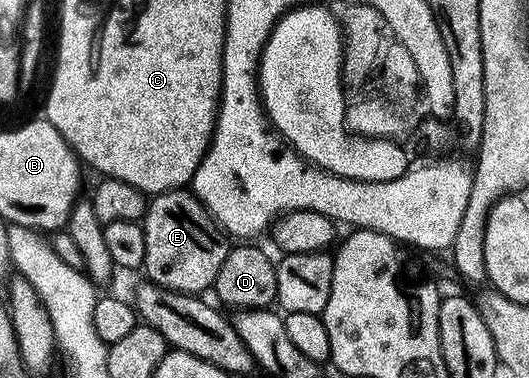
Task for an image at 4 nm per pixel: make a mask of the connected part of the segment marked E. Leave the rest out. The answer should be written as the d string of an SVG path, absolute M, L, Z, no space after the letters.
M192 189L164 190L162 194L152 195L141 227L147 243L143 274L148 281L180 294L198 296L204 295L204 290L208 291L214 285L231 242Z

